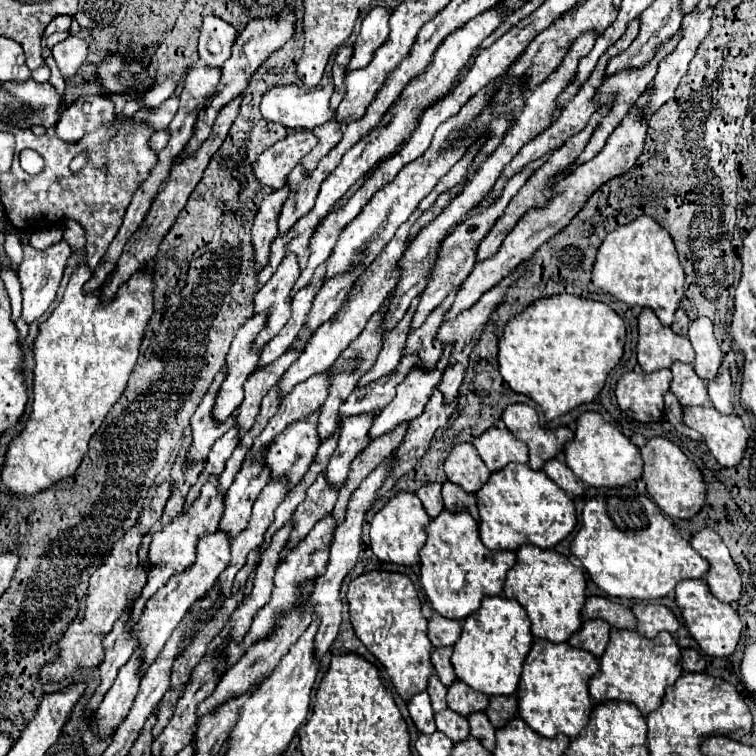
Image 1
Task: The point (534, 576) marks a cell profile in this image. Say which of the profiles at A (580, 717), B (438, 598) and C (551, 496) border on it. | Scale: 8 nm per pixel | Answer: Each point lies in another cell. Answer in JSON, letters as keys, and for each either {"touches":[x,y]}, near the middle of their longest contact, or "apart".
{"A":{"touches":[550,641]},"B":{"touches":[508,571]},"C":{"touches":[533,545]}}

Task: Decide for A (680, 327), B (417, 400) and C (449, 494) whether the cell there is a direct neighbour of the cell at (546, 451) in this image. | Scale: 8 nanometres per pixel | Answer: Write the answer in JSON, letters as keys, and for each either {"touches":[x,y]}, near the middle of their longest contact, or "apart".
{"A":"apart","B":"apart","C":"apart"}

